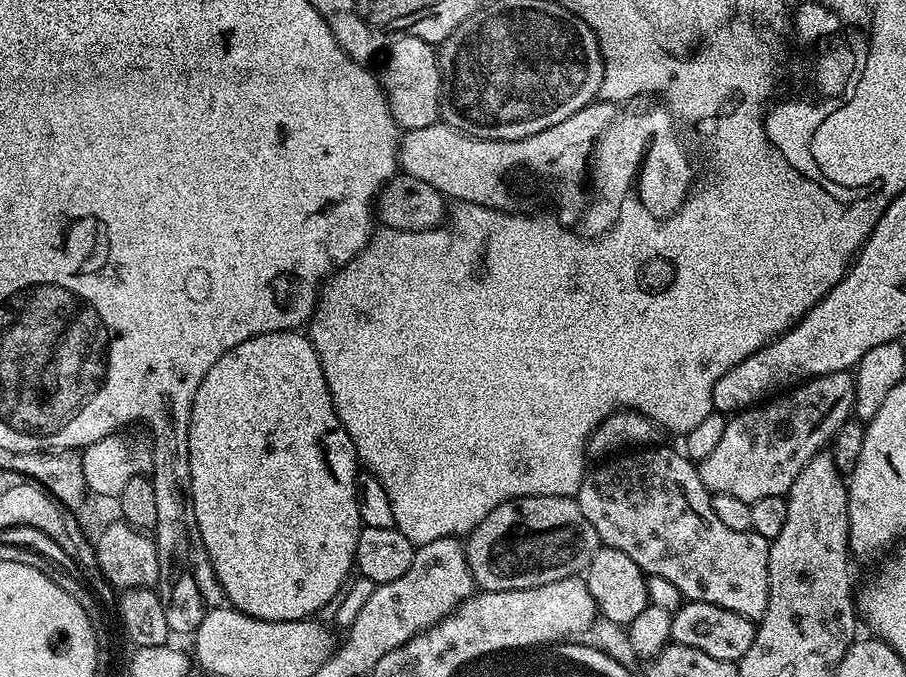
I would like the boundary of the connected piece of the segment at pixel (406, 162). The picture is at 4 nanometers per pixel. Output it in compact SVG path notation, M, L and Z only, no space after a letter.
M592 106L570 114L570 118L558 122L558 126L550 126L521 140L480 140L448 124L437 122L422 126L422 130L410 130L401 135L398 168L403 175L430 182L434 190L452 202L486 206L500 214L532 214L538 210L535 208L557 208L561 221L572 222L568 220L576 220L579 216L581 219L586 208L584 181L599 128L597 109Z

